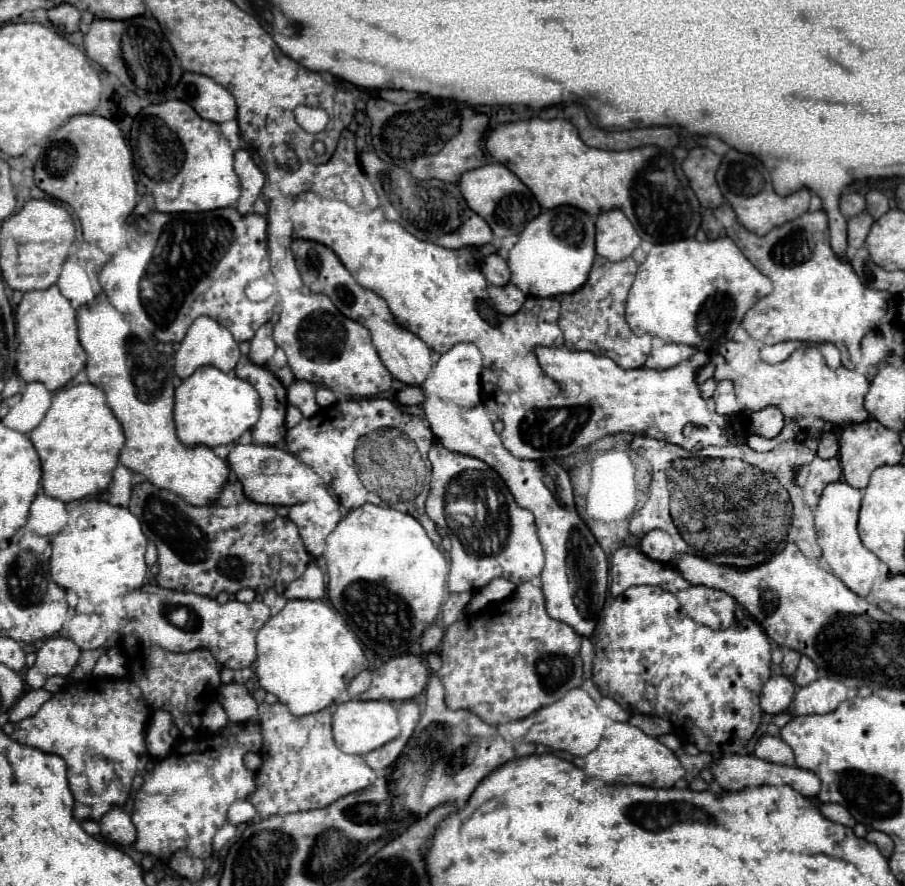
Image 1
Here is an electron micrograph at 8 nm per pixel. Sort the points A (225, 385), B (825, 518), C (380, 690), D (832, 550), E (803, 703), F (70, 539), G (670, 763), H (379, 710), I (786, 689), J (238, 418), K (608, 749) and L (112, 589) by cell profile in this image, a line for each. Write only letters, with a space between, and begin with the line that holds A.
A J
B D
C
E
F L
G K
H
I

